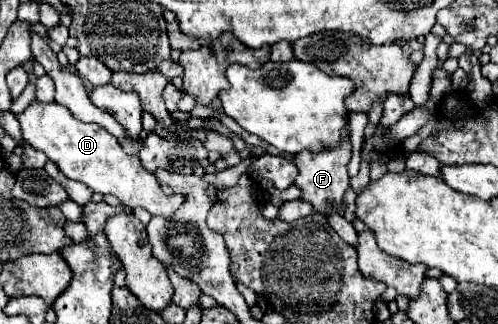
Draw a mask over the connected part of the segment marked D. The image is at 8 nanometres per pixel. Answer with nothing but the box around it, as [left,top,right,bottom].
[16,101,186,217]

